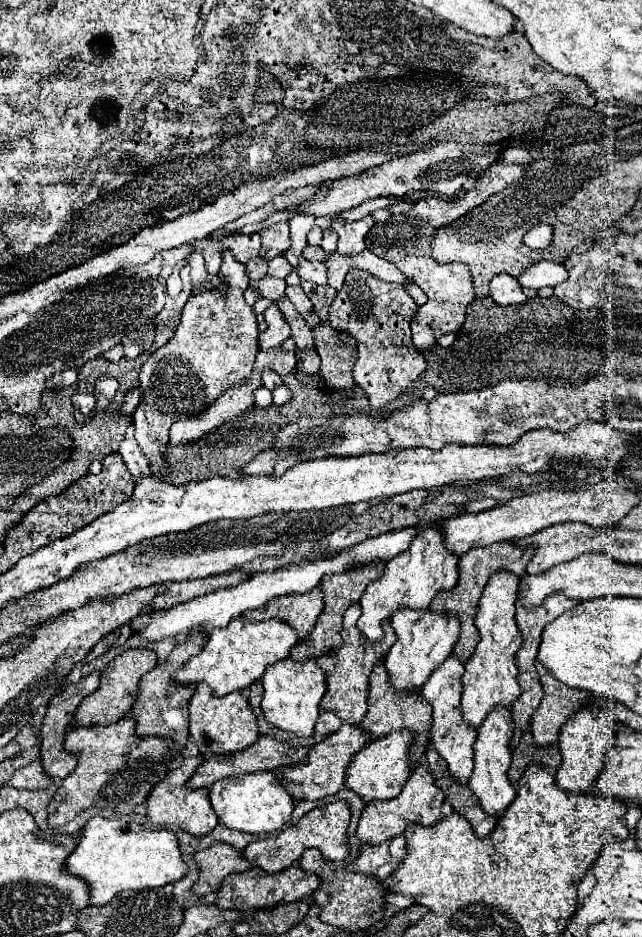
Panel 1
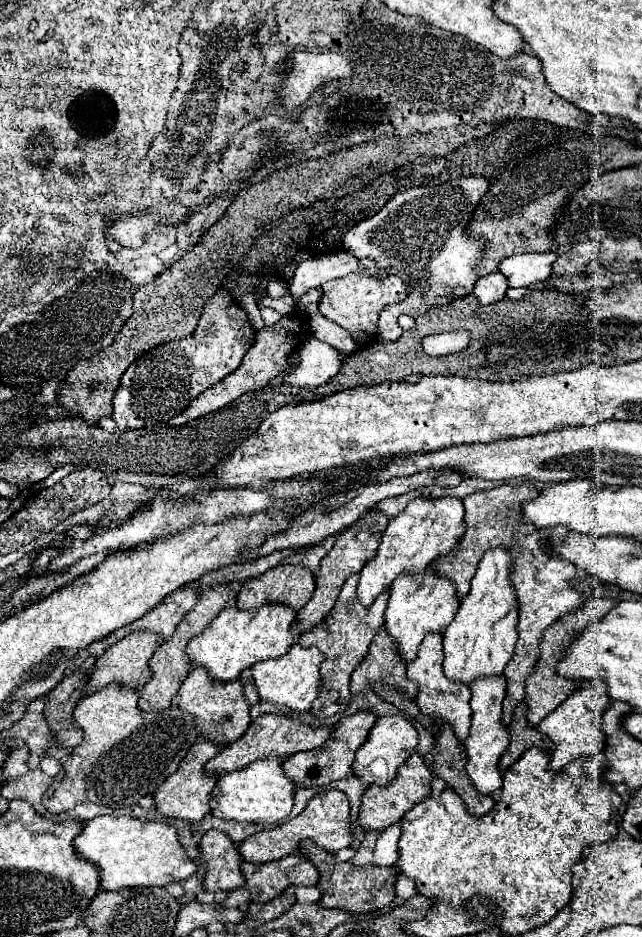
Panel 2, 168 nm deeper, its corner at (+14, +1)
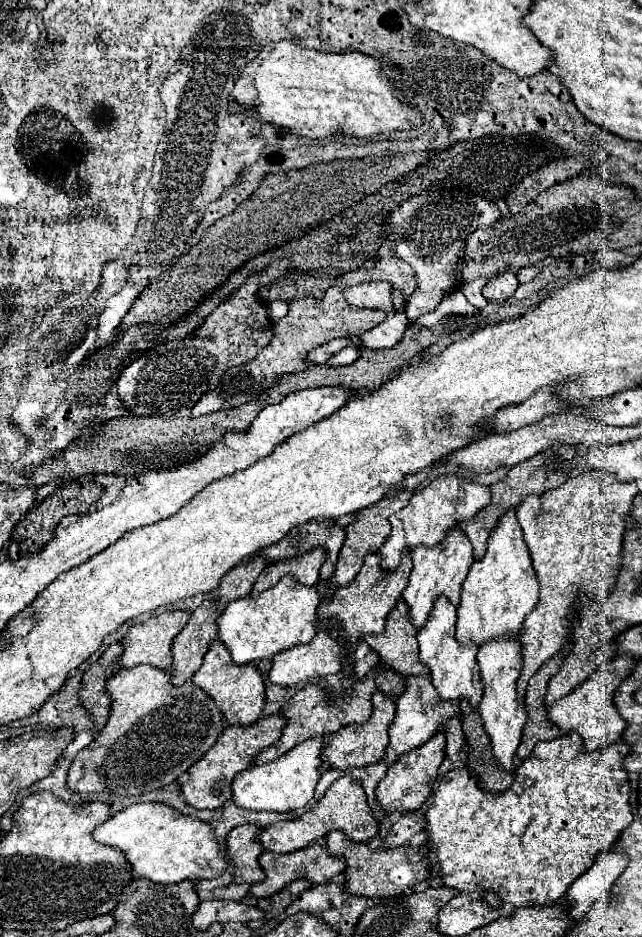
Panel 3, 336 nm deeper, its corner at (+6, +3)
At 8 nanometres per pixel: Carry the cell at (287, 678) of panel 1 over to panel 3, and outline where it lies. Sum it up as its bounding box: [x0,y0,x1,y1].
[270,630,344,688]

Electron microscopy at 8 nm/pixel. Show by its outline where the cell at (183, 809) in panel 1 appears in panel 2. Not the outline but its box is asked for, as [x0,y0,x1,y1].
[156,742,224,820]

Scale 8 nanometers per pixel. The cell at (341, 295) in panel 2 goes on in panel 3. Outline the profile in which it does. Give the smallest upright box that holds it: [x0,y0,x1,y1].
[344,282,396,314]

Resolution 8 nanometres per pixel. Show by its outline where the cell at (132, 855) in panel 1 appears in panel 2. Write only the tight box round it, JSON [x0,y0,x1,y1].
[74,816,198,890]

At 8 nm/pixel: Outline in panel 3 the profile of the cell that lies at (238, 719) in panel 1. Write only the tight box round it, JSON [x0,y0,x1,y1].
[192,640,264,726]

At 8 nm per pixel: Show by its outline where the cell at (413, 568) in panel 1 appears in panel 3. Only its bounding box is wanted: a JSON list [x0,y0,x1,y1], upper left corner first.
[378,476,490,572]

